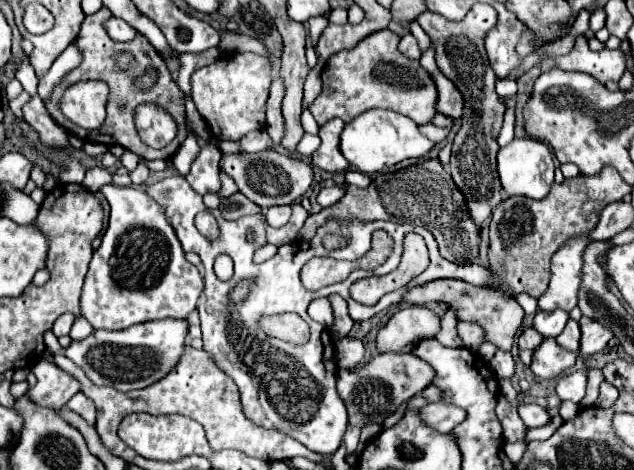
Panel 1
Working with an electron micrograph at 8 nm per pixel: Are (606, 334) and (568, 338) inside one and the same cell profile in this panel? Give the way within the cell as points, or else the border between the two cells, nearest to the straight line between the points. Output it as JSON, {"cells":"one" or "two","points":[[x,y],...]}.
{"cells":"two","points":[[578,353],[580,350],[581,339],[581,329],[579,321]]}

